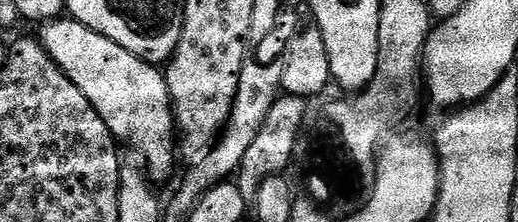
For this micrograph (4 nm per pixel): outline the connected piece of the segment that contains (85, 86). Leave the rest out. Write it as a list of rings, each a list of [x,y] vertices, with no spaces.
[[[52,20],[42,27],[41,41],[51,58],[81,88],[85,100],[93,104],[95,111],[105,120],[109,132],[120,143],[131,141],[139,149],[138,157],[145,167],[152,183],[160,184],[175,170],[175,156],[173,150],[177,148],[177,127],[174,121],[174,111],[171,97],[167,88],[167,80],[164,71],[158,65],[141,60],[133,56],[121,44],[113,44],[103,34],[93,32],[85,24],[74,20]]]

